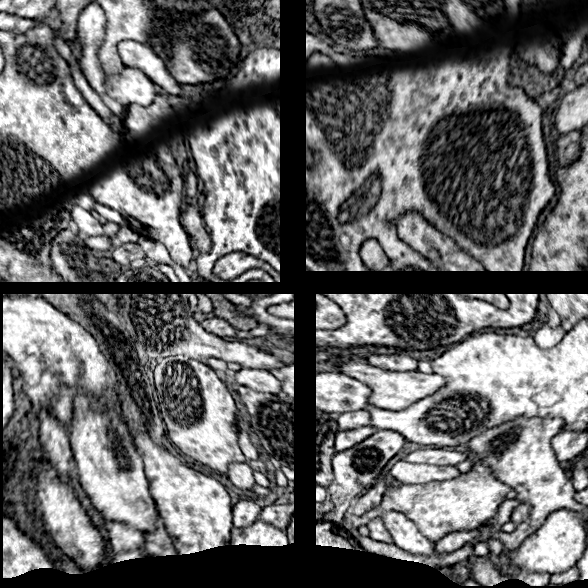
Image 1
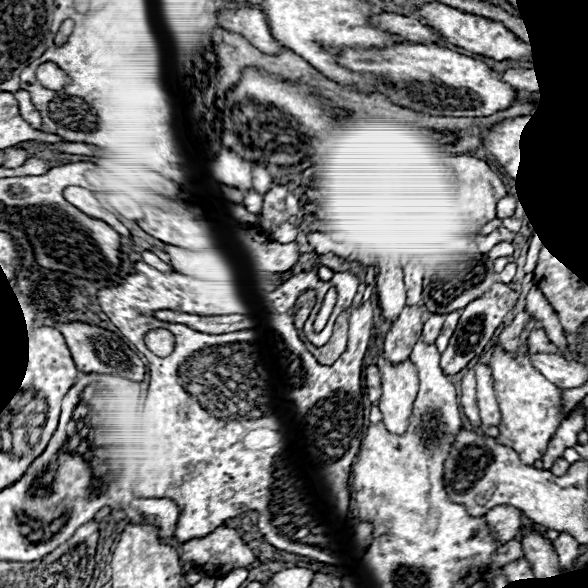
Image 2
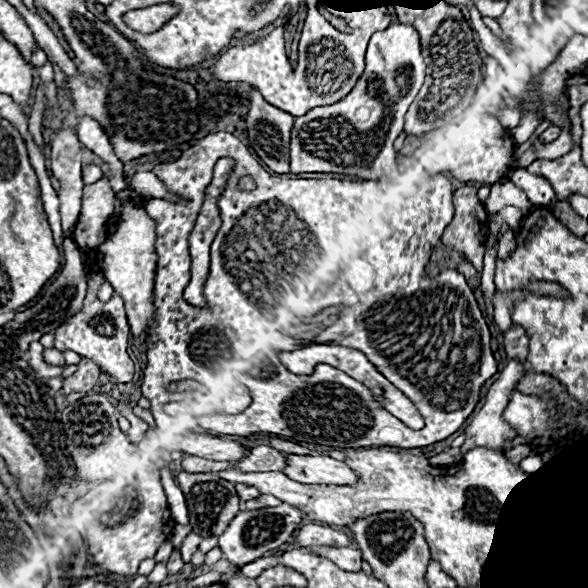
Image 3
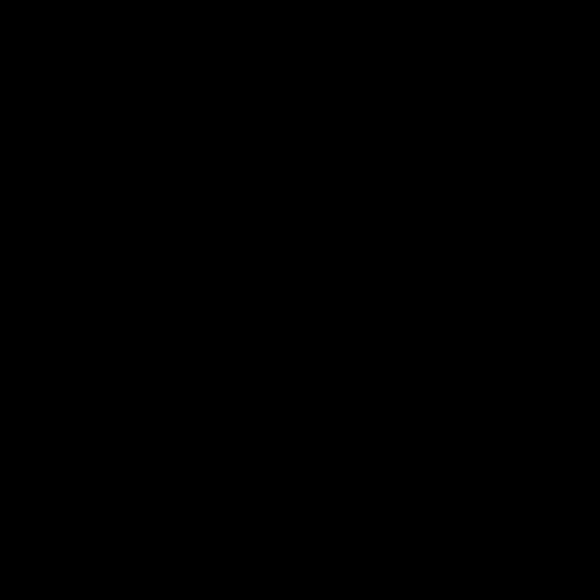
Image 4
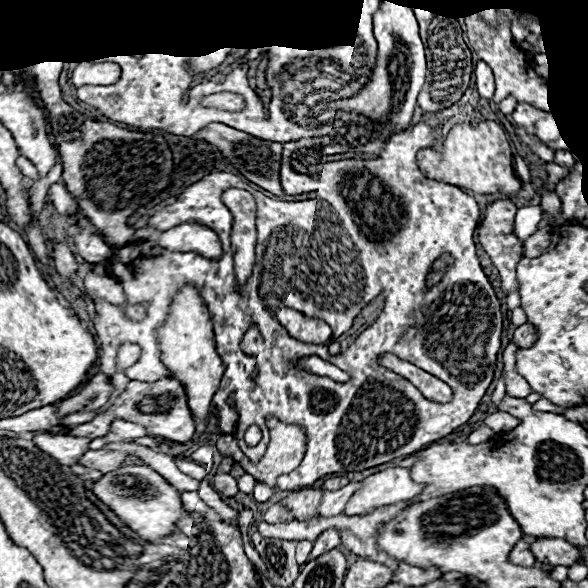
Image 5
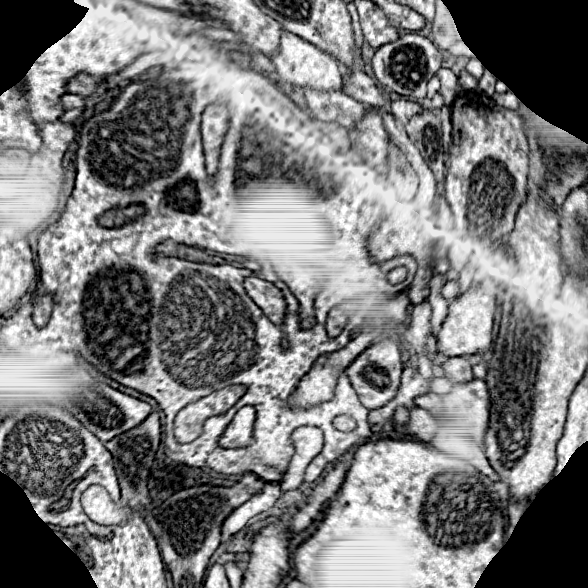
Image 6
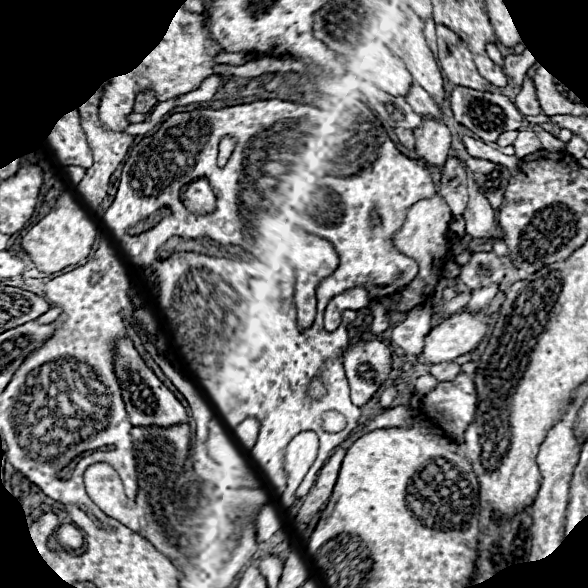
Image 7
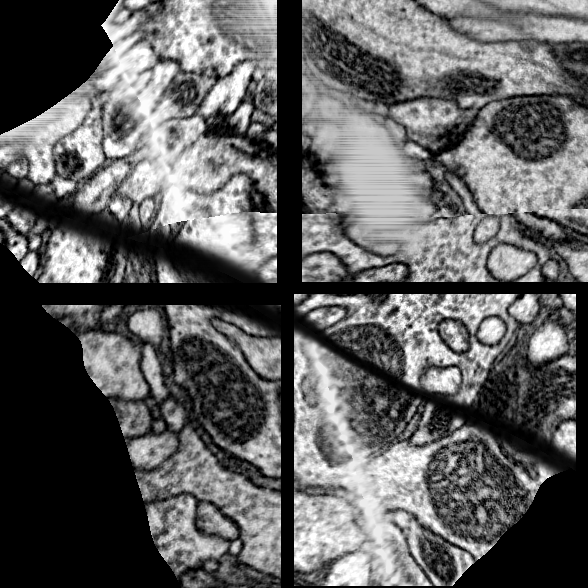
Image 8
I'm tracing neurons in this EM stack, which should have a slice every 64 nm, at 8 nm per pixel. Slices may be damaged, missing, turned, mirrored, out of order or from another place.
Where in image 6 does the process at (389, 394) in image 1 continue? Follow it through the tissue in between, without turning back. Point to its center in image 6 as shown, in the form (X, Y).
(301, 60)

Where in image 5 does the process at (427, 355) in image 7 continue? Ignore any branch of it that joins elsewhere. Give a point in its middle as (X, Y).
(131, 488)

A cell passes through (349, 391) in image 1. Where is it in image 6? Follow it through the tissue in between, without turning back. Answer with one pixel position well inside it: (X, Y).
(339, 105)

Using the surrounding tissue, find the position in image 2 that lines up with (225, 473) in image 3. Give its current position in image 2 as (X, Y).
(421, 304)

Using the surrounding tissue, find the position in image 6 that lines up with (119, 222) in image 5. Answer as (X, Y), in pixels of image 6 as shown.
(236, 486)

